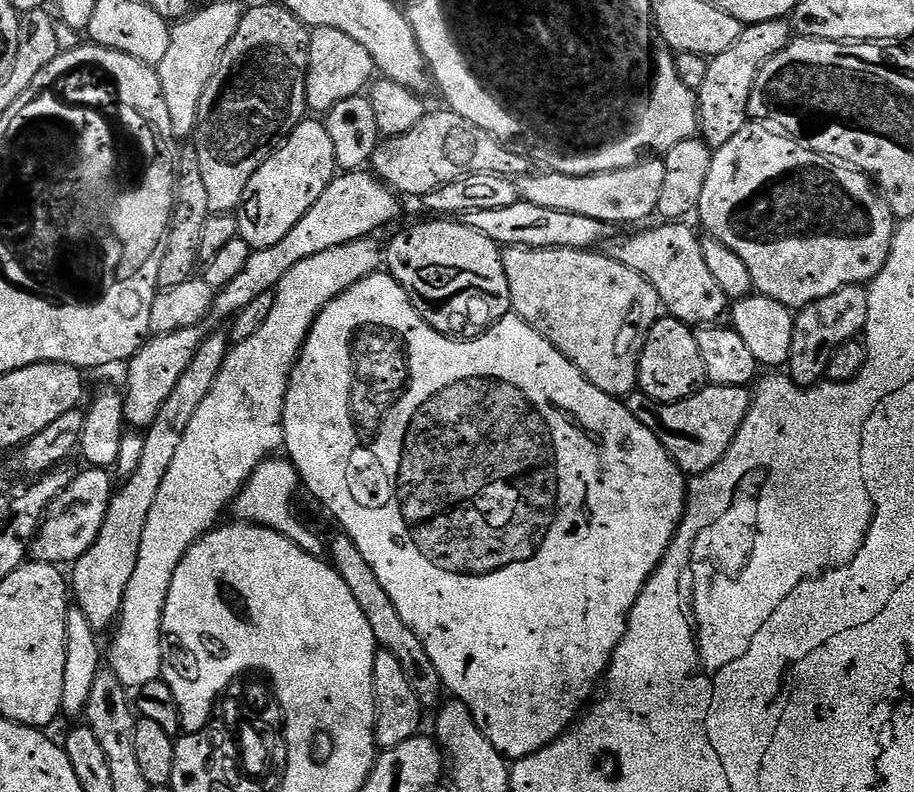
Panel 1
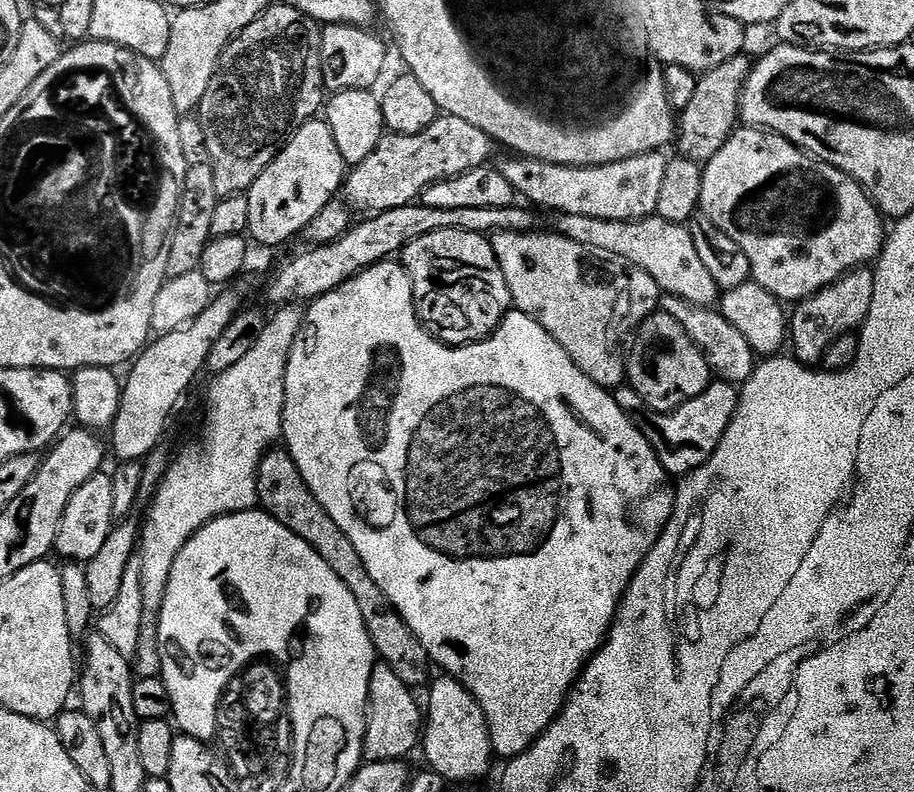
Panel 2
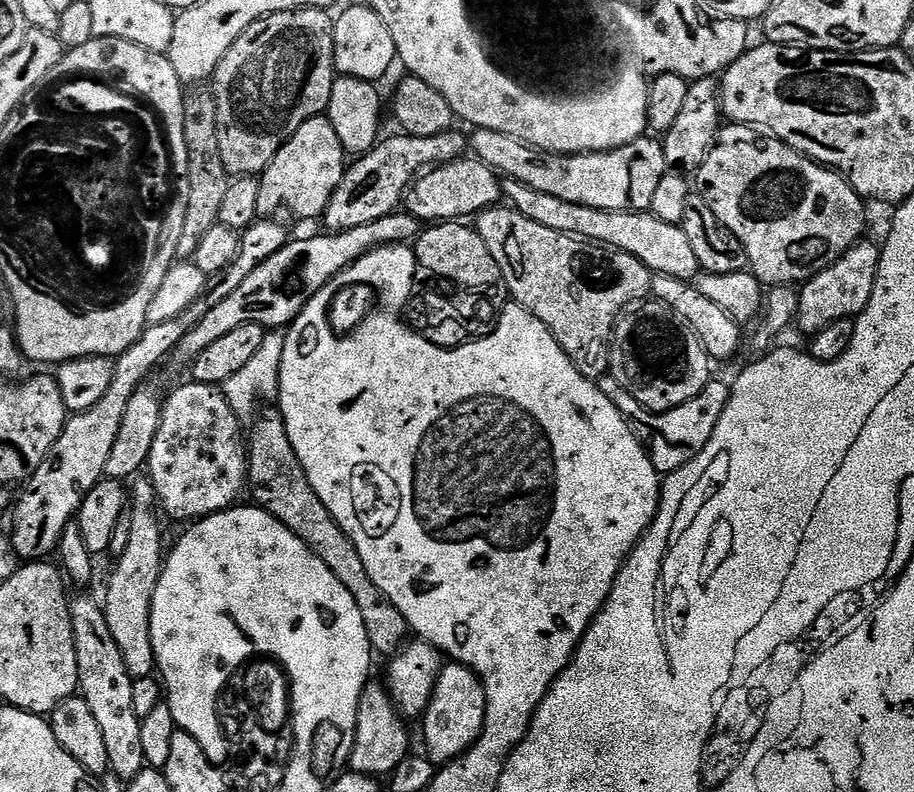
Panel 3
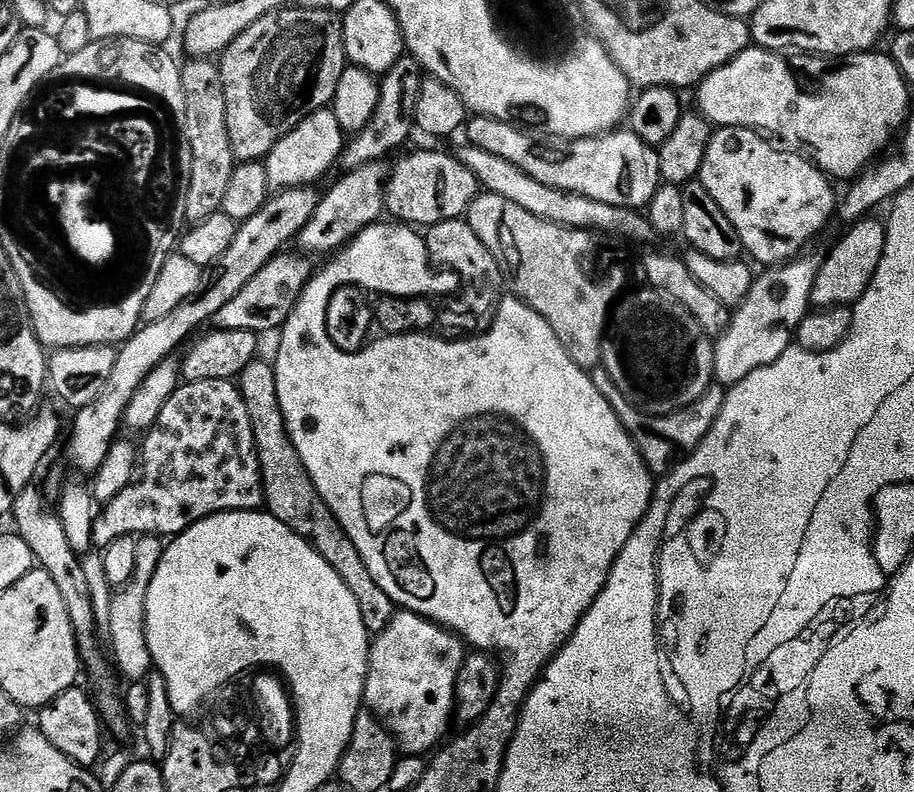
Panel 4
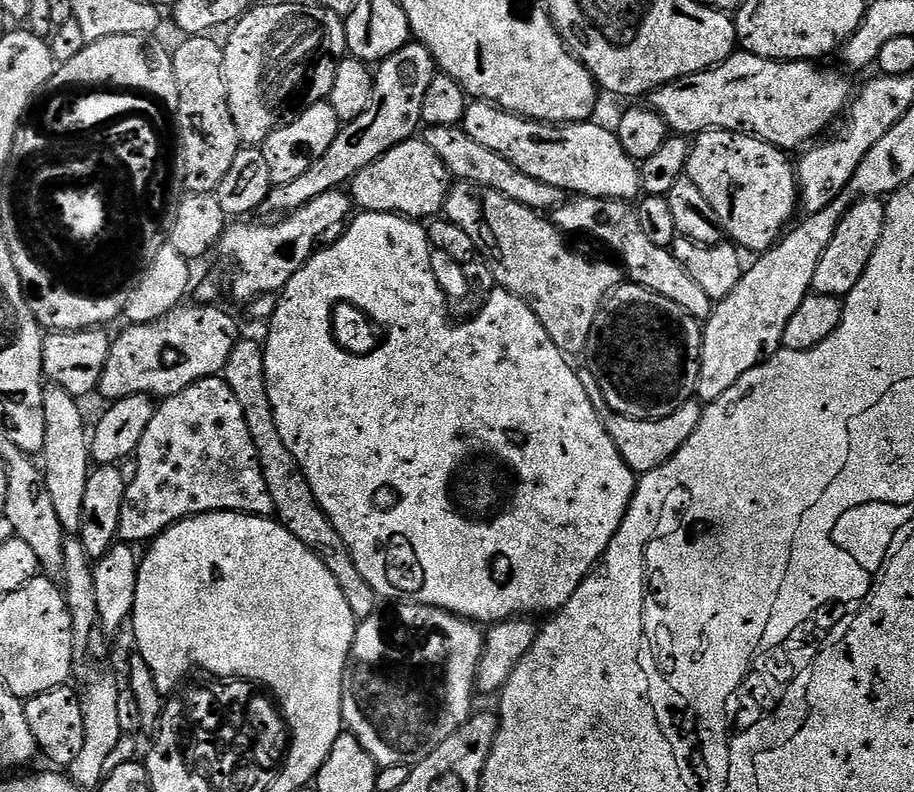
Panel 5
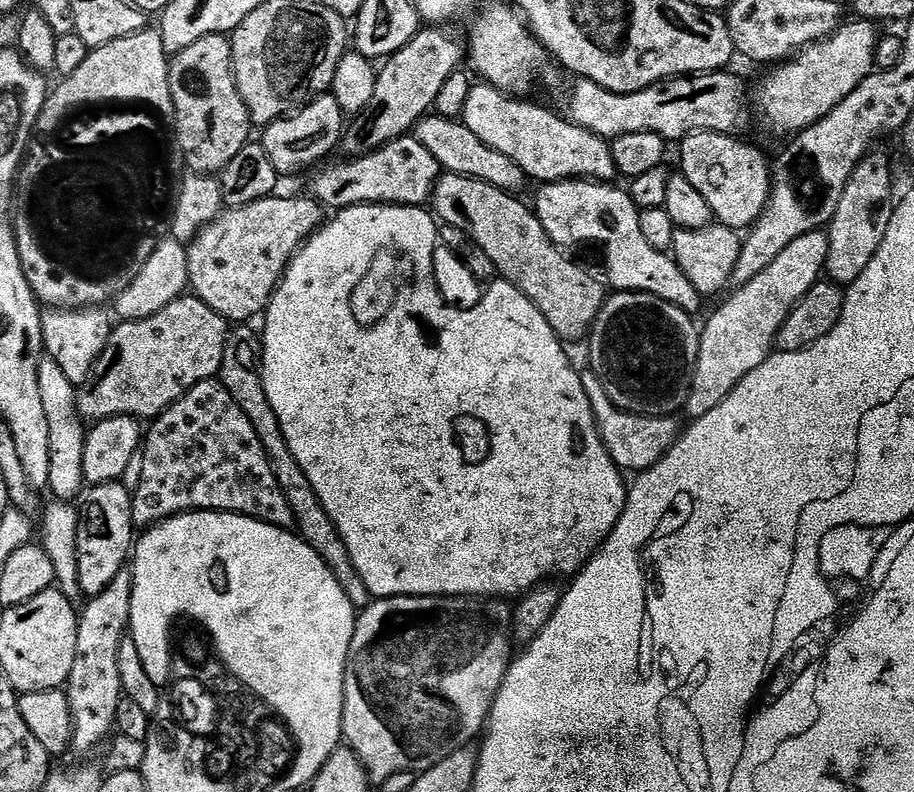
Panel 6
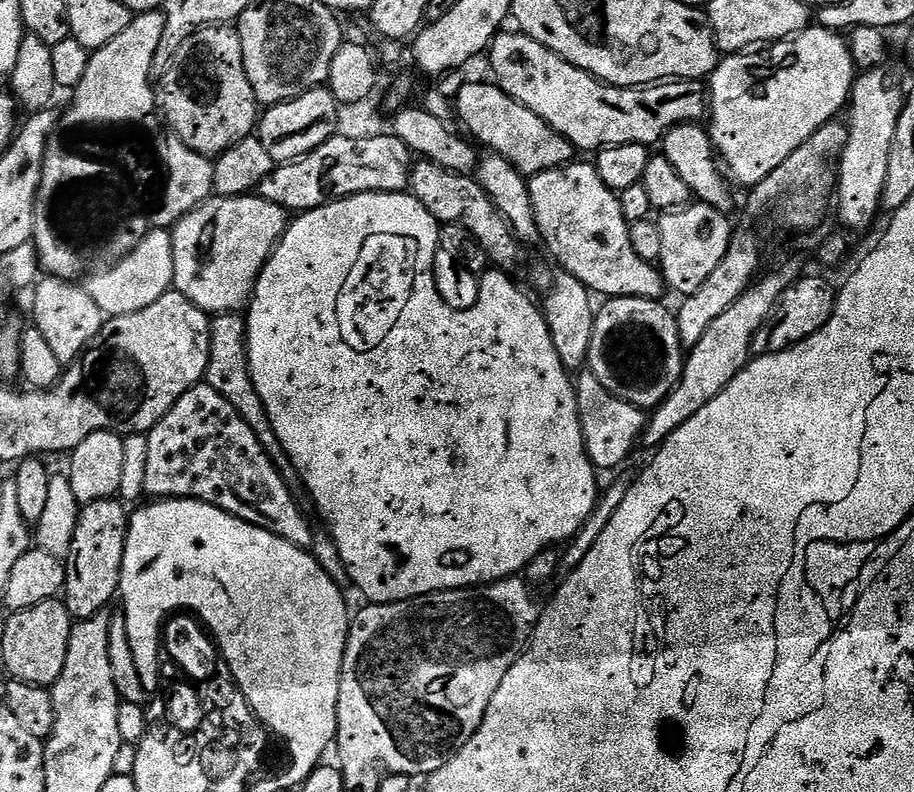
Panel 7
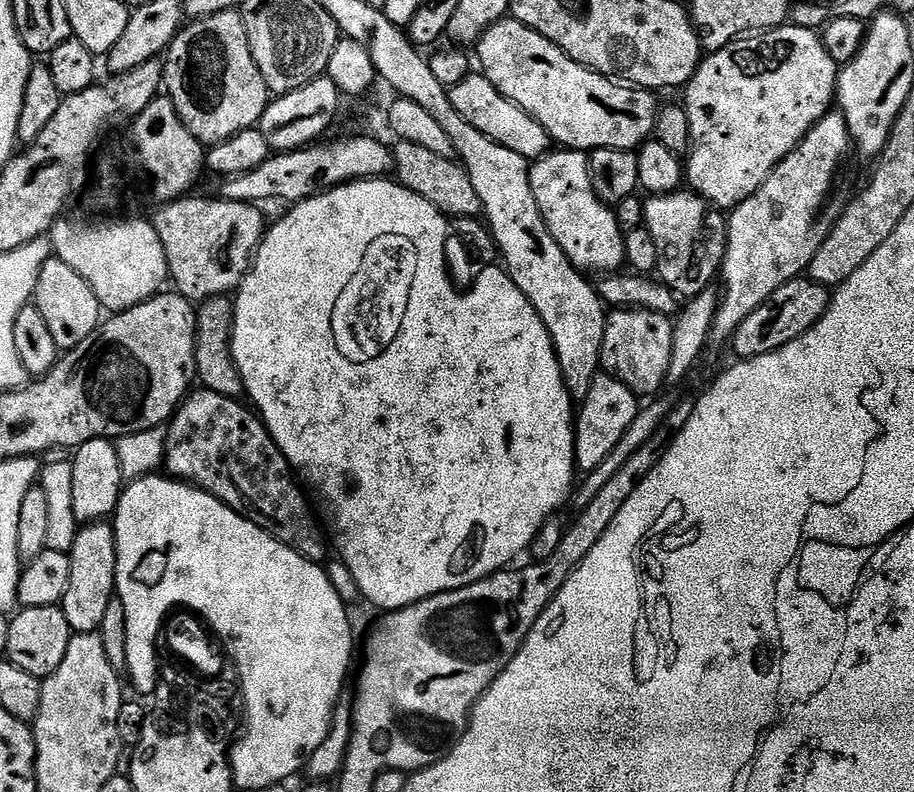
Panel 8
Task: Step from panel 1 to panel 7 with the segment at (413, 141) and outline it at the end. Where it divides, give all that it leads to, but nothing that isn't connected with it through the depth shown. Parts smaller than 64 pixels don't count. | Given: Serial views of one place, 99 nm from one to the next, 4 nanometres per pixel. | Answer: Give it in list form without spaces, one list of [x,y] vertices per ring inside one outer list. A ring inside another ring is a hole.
[[[259,194],[246,196],[213,195],[201,208],[195,208],[186,218],[182,218],[171,229],[174,246],[174,278],[175,291],[180,292],[194,306],[203,312],[219,314],[222,312],[240,312],[252,299],[252,291],[256,289],[258,278],[272,257],[276,244],[284,237],[284,231],[290,223],[289,213],[280,204],[270,202]]]

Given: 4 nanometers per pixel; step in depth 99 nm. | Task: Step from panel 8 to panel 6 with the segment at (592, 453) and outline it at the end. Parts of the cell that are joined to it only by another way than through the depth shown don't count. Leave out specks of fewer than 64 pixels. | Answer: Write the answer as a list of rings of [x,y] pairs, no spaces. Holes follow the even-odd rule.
[[[591,370],[580,372],[580,381],[584,392],[588,395],[592,413],[596,419],[596,427],[600,429],[600,441],[606,446],[610,458],[621,470],[629,468],[632,474],[639,474],[646,468],[653,468],[660,459],[672,449],[682,432],[682,424],[671,416],[634,416],[630,412],[622,412],[616,408],[596,381]]]

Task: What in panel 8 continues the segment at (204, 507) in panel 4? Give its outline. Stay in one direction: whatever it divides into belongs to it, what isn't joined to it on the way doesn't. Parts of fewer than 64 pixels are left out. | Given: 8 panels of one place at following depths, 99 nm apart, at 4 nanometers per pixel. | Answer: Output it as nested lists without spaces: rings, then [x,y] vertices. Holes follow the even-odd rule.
[[[207,390],[199,391],[193,391],[185,399],[170,421],[170,427],[164,438],[163,471],[169,477],[183,480],[185,484],[195,484],[204,492],[218,498],[240,516],[245,516],[247,520],[254,522],[254,526],[266,530],[278,542],[302,554],[302,558],[323,561],[323,556],[330,552],[325,533],[318,520],[316,525],[316,520],[308,509],[308,500],[300,493],[301,485],[292,467],[288,465],[282,450],[278,450],[274,438],[268,435],[268,429],[265,428],[263,420],[251,407],[243,408],[239,399],[214,394]]]

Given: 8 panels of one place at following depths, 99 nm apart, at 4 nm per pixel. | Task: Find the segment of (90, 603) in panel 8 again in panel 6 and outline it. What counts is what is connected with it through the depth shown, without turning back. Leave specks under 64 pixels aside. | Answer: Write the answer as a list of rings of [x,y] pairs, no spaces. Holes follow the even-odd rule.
[[[94,484],[83,493],[78,504],[78,582],[81,593],[91,598],[102,594],[120,572],[125,571],[134,548],[132,493],[123,484]],[[84,500],[84,501],[83,501]]]

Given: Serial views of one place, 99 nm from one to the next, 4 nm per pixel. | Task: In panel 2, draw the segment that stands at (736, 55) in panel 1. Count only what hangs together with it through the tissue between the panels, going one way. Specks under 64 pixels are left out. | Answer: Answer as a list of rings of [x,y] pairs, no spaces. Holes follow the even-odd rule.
[[[741,54],[722,62],[722,66],[714,66],[703,73],[696,81],[694,98],[690,106],[686,106],[678,116],[679,155],[685,160],[693,160],[695,164],[705,165],[726,146],[726,142],[741,123],[740,95],[744,92],[744,84],[752,72],[753,57]]]

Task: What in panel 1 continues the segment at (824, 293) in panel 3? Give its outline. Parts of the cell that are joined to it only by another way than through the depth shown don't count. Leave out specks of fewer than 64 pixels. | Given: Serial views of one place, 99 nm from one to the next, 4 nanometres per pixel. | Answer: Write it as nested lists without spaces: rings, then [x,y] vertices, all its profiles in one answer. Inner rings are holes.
[[[851,284],[834,294],[826,294],[826,298],[818,298],[818,302],[810,302],[795,317],[794,342],[790,342],[786,372],[800,388],[811,388],[825,379],[835,352],[863,333],[868,321],[868,289]]]

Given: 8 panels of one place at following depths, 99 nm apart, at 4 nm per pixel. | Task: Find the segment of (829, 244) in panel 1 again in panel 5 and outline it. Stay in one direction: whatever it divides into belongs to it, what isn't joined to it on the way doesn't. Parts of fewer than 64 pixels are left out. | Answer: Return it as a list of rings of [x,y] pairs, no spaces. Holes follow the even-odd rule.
[[[709,130],[691,141],[687,179],[692,180],[710,206],[714,206],[725,233],[741,249],[749,248],[752,254],[774,247],[793,223],[792,215],[796,208],[798,210],[801,191],[797,169],[793,161],[788,161],[788,156],[787,151],[743,132]]]

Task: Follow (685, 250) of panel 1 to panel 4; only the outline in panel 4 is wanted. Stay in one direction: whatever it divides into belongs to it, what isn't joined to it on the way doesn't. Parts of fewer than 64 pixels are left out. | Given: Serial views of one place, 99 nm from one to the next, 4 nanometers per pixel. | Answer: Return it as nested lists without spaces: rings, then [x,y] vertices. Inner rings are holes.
[[[473,144],[464,146],[464,149],[458,152],[458,159],[466,166],[466,170],[470,170],[470,174],[474,174],[484,192],[493,192],[506,198],[506,202],[514,202],[514,206],[522,206],[522,210],[526,210],[526,214],[534,214],[534,218],[542,218],[563,228],[595,230],[600,234],[617,232],[618,235],[625,236],[628,240],[637,240],[640,244],[646,243],[650,238],[653,239],[654,233],[647,215],[639,211],[606,206],[602,202],[594,202],[594,198],[563,192],[554,186],[542,186],[542,182],[534,182],[530,174],[522,174],[522,170],[510,166],[504,158],[497,158],[486,150],[478,150],[478,146]]]

